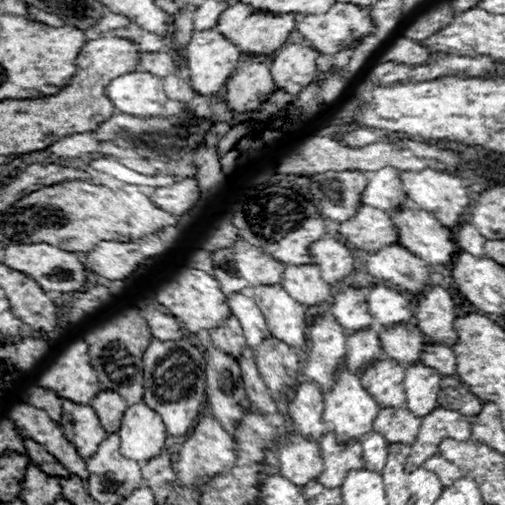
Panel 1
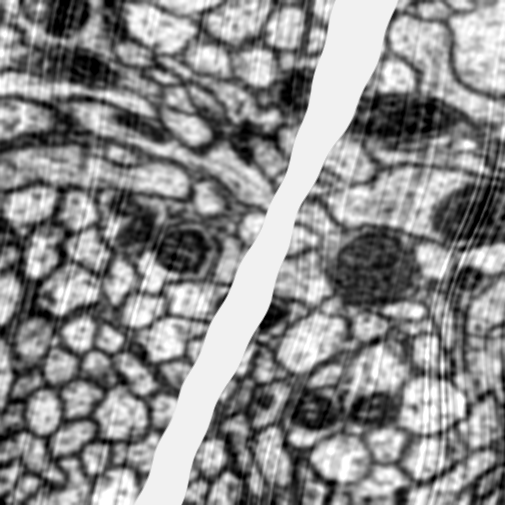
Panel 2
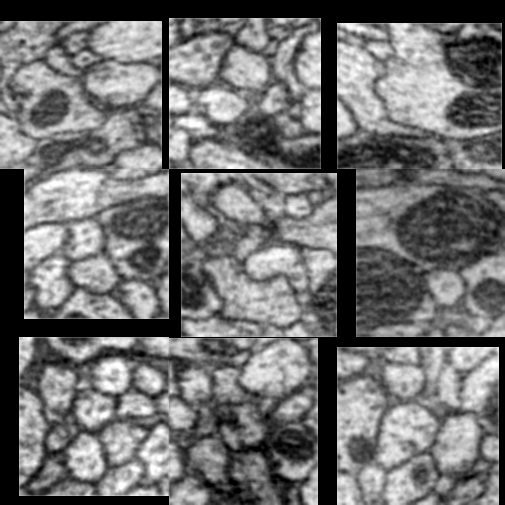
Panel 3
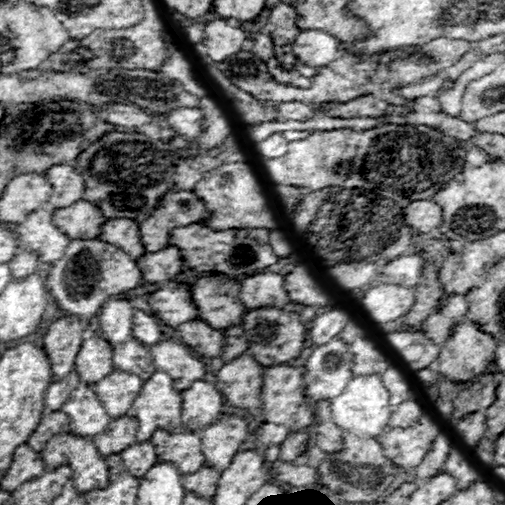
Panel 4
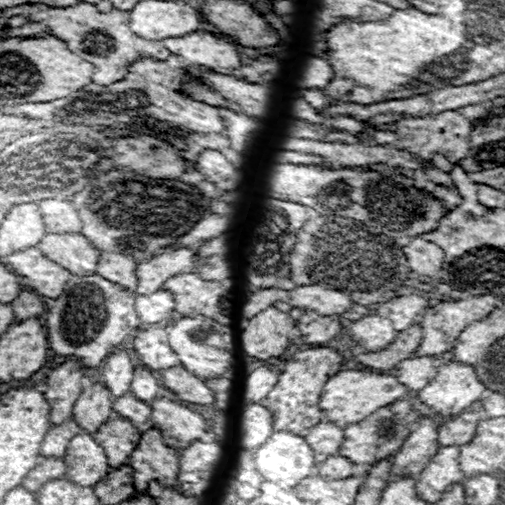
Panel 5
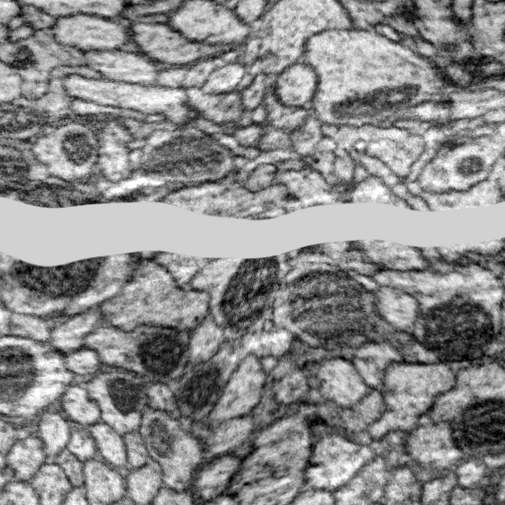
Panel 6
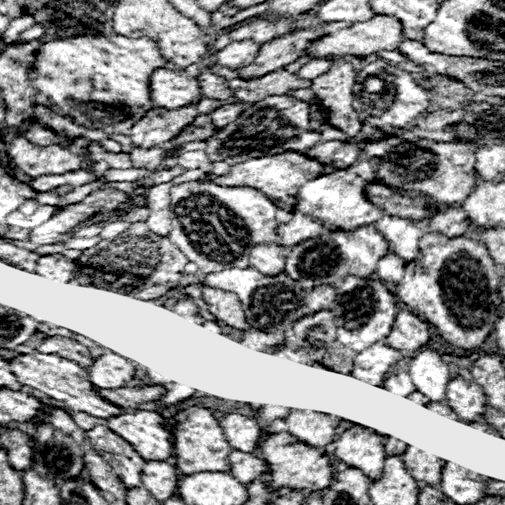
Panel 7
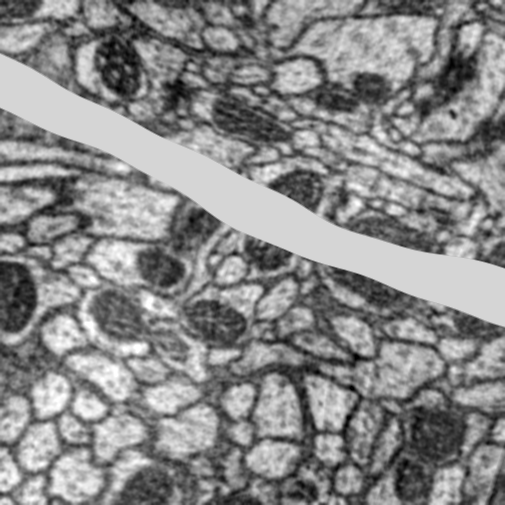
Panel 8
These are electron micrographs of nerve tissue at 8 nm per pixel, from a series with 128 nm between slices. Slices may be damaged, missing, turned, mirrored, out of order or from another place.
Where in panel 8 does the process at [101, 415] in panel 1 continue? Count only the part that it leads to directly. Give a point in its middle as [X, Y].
[331, 451]

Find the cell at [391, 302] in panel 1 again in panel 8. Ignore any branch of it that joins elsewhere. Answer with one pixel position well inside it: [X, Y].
[50, 393]

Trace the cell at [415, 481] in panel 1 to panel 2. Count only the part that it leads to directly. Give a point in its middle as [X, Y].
[69, 501]

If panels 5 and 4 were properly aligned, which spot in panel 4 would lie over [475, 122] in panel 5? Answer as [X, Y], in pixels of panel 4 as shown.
[471, 72]

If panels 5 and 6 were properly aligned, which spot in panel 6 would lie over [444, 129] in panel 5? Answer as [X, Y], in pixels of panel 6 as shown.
[407, 144]

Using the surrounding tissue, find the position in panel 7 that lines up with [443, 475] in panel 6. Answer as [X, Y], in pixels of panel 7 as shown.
[21, 440]

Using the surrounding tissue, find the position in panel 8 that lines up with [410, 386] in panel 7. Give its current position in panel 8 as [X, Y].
[77, 393]

